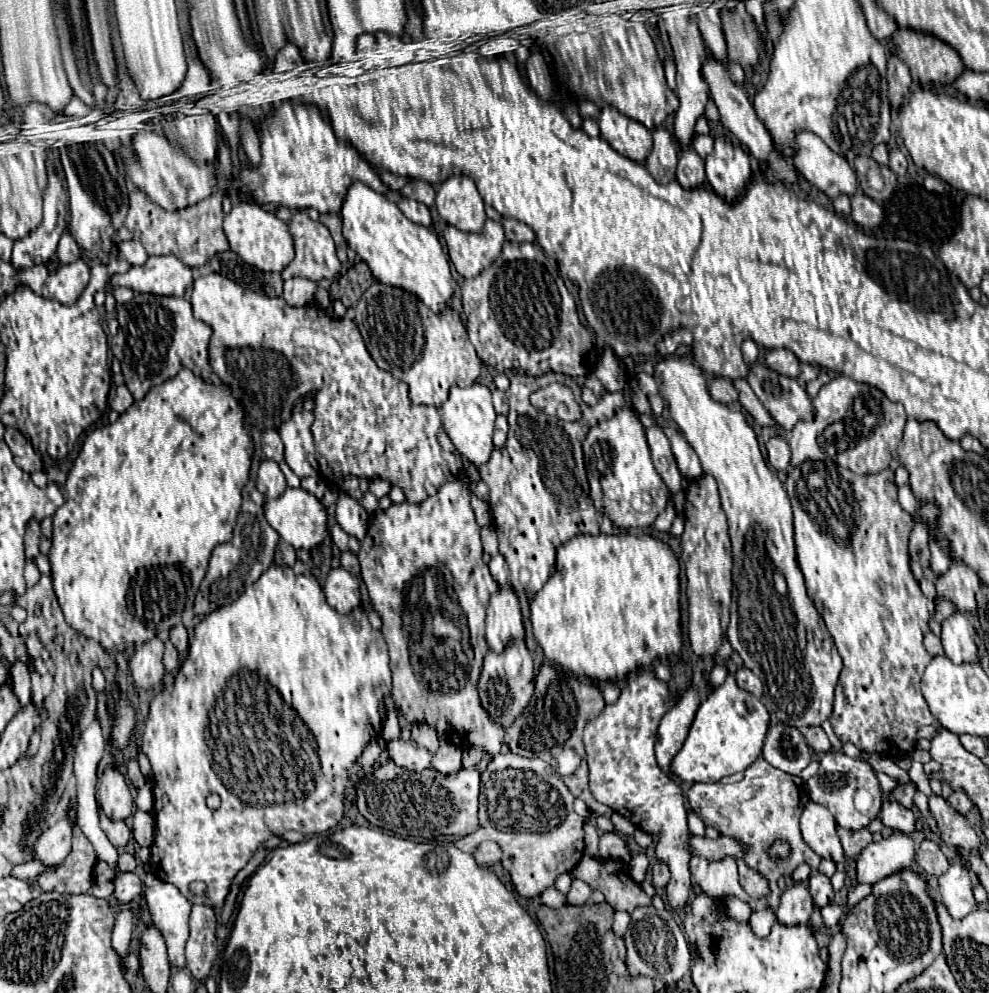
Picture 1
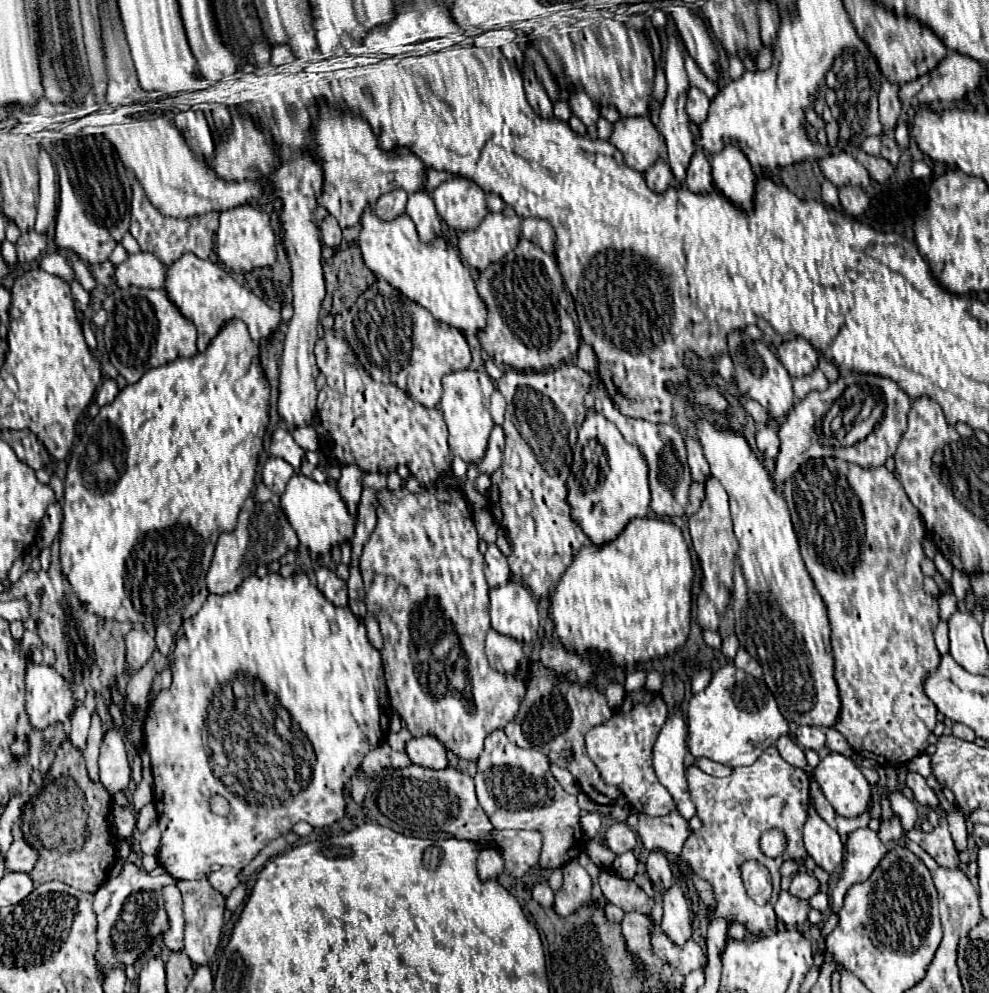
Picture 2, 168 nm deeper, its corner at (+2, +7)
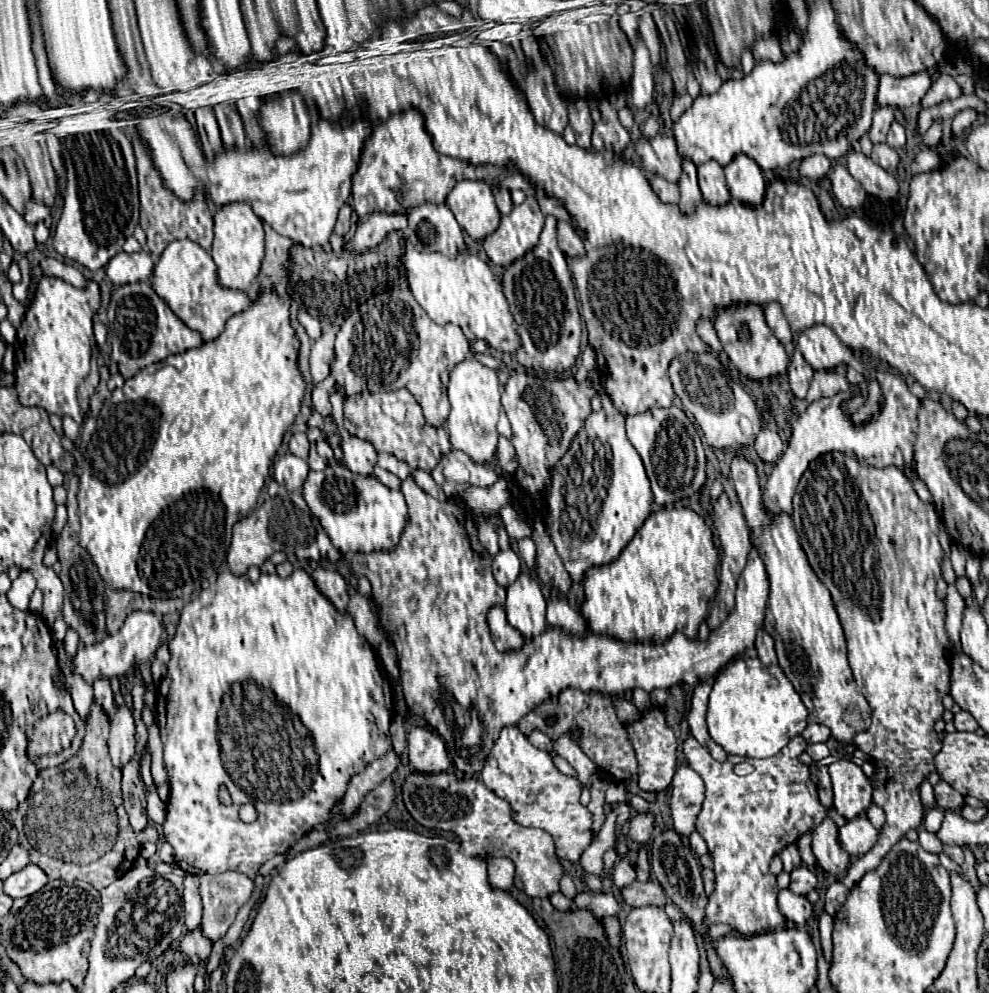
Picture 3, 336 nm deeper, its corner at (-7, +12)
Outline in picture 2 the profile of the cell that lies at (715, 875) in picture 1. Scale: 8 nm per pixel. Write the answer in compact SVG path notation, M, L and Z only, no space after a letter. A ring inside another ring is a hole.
M769 747L761 753L761 757L749 767L735 767L729 777L717 779L703 773L697 765L687 769L689 793L697 805L697 815L703 821L703 827L695 831L681 855L679 861L699 877L707 879L713 885L717 897L715 917L729 917L733 921L745 923L753 935L775 929L775 911L773 905L779 897L779 867L785 859L807 859L807 851L803 847L803 825L807 819L807 803L809 803L809 777L803 769L793 767L777 755L777 749ZM777 827L781 831L789 831L789 849L779 859L763 857L759 849L759 837L763 831ZM745 859L757 859L771 871L773 881L773 897L767 905L759 907L747 893L741 893L741 877L739 865Z

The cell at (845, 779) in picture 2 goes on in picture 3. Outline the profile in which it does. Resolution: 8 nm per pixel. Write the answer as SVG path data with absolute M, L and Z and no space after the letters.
M840 760L830 766L834 808L844 818L856 818L872 804L872 784L850 760Z

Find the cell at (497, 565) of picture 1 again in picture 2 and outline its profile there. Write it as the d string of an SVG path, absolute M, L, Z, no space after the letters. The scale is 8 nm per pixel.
M489 545L487 553L485 553L485 577L487 577L487 585L489 587L497 587L501 583L509 581L509 565L505 555L499 551L497 545Z

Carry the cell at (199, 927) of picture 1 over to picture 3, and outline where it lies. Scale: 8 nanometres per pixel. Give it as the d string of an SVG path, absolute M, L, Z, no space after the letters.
M240 872L200 876L200 896L204 902L204 916L200 926L206 938L216 942L226 934L240 906L250 900L252 890L254 880Z

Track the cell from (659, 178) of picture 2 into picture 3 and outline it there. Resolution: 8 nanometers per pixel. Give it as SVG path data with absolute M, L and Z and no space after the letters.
M654 176L654 178L650 180L650 184L652 184L654 192L658 194L658 198L660 198L662 202L666 202L666 204L676 204L676 202L678 202L678 198L680 198L678 184L666 182L666 180L660 178L660 176Z

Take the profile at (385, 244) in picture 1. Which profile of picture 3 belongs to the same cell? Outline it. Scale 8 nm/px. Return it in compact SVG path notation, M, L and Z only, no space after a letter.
M406 242L404 266L414 298L434 322L458 324L468 342L484 340L490 348L504 354L514 354L518 350L518 324L514 322L508 300L502 292L502 284L484 260L472 256L470 252L462 252L454 260L442 254L422 254Z

